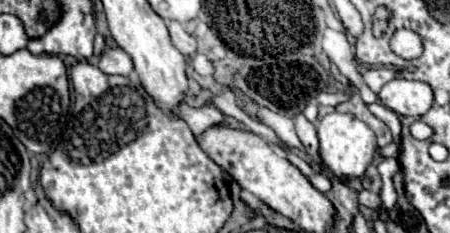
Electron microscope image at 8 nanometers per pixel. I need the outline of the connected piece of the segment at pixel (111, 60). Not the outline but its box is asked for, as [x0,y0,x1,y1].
[97,48,133,76]

